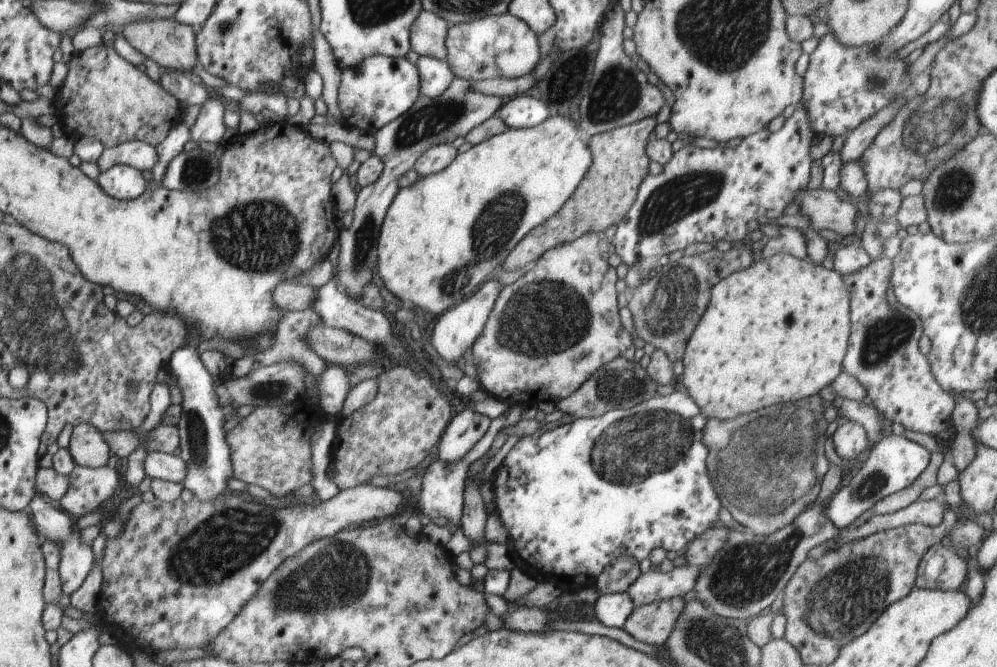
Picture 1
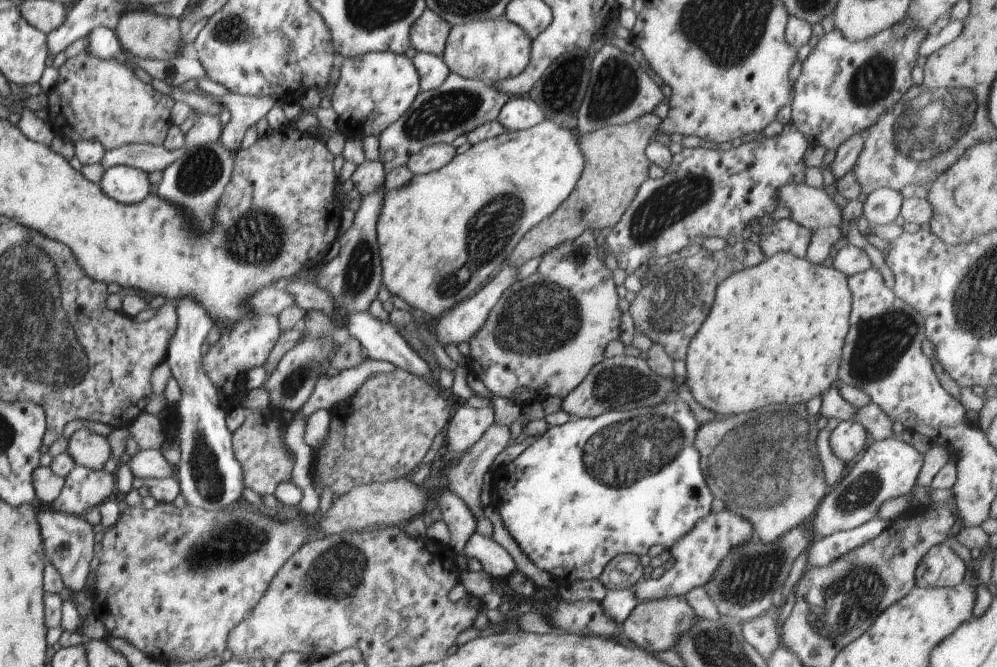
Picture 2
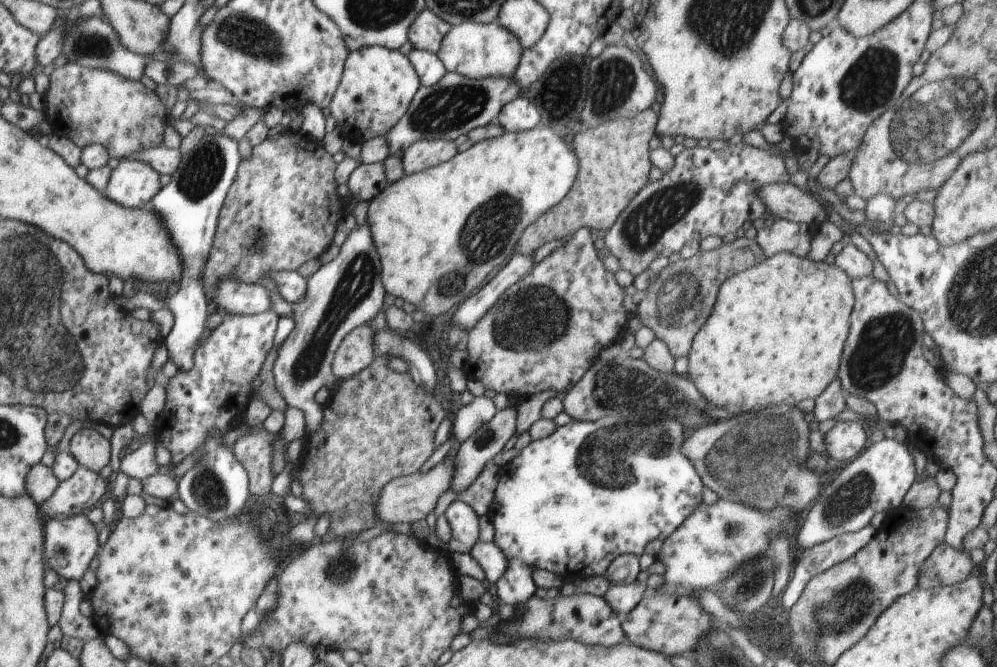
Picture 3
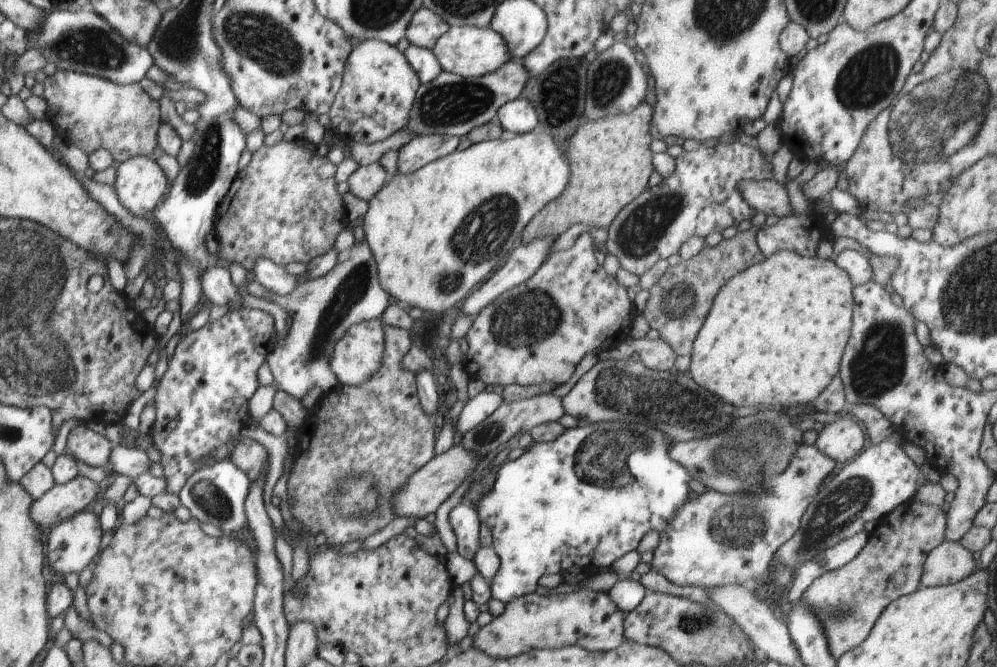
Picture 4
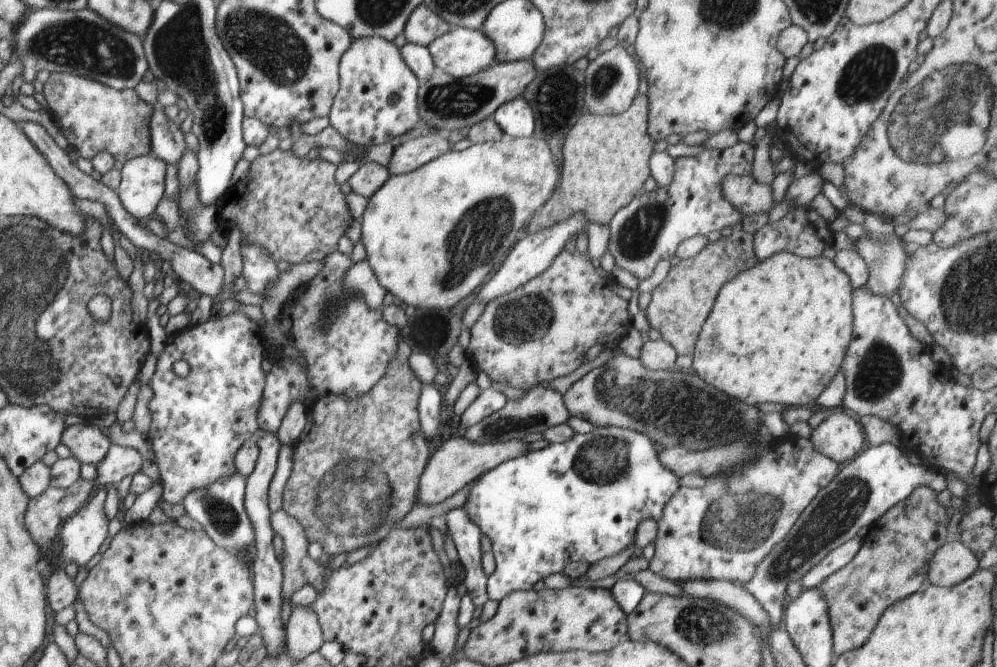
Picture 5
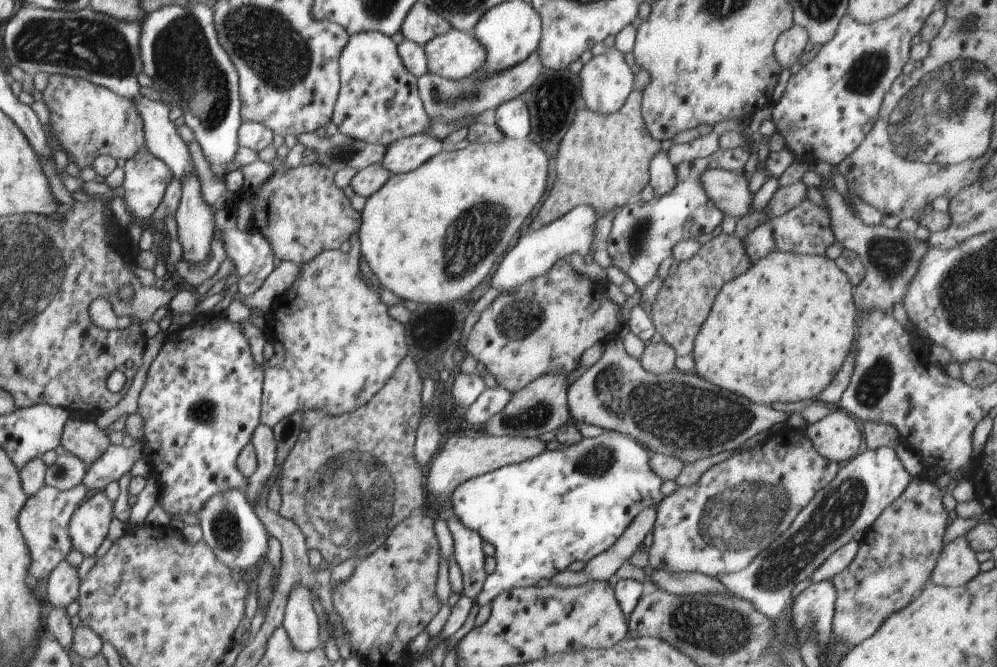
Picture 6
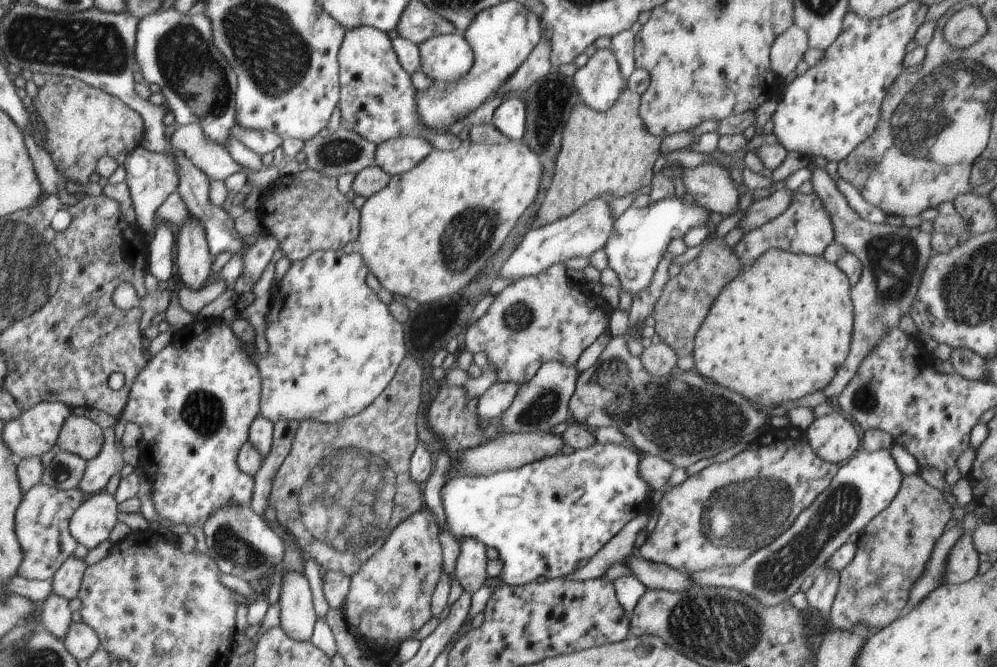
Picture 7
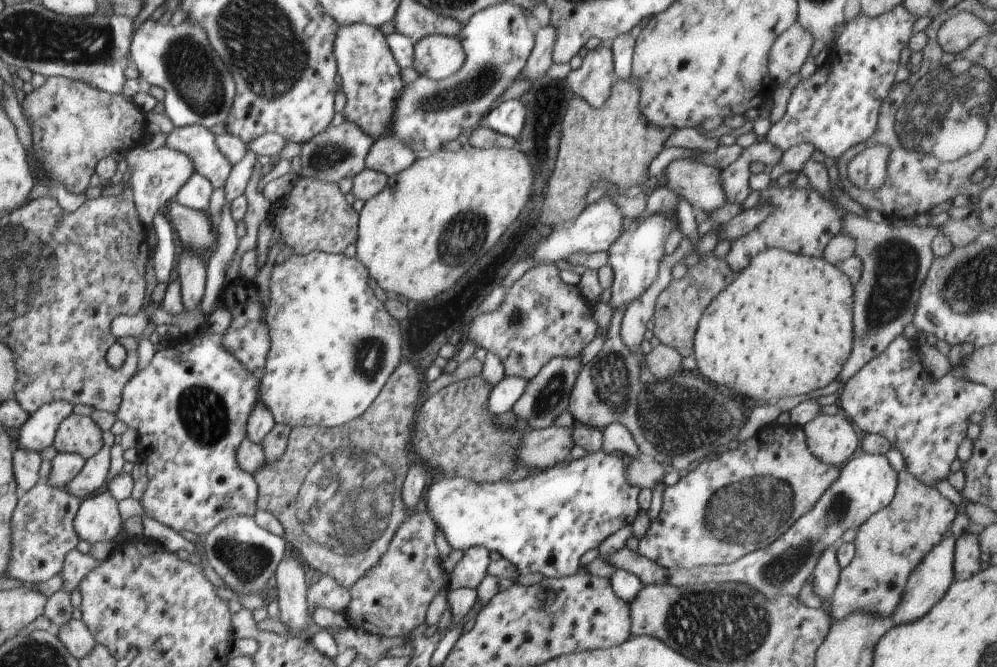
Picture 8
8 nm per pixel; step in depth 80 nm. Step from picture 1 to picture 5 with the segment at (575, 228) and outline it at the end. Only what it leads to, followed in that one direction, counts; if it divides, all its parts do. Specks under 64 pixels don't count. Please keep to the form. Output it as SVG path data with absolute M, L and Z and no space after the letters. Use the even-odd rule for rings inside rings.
M638 93L628 107L620 114L595 115L583 114L580 120L570 128L562 147L562 169L559 183L545 205L531 218L528 232L536 233L560 221L566 220L574 213L584 213L589 222L609 224L612 217L627 205L634 197L643 192L643 184L651 175L649 158L652 156L655 141L648 134L649 106L645 94Z

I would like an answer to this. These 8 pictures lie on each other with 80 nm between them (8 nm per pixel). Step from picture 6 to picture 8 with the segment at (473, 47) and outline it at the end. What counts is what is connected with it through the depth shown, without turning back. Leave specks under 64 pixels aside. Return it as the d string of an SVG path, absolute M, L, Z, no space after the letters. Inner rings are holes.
M428 35L414 42L412 68L420 77L439 81L459 71L465 61L458 37Z

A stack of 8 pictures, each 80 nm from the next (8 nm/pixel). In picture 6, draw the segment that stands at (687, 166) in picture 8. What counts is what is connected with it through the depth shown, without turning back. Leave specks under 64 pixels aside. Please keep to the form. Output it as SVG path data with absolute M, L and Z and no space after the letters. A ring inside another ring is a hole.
M719 168L708 169L703 172L703 175L700 175L700 182L708 198L726 216L733 216L738 219L748 212L754 195L749 191L749 182L745 179L742 172Z

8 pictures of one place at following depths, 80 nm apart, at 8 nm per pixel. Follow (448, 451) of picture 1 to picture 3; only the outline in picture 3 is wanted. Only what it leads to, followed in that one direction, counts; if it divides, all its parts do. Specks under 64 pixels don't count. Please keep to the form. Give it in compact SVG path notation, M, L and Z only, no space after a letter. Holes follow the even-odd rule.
M490 394L474 397L472 402L462 407L454 414L452 433L461 444L477 431L480 426L490 422L497 408Z

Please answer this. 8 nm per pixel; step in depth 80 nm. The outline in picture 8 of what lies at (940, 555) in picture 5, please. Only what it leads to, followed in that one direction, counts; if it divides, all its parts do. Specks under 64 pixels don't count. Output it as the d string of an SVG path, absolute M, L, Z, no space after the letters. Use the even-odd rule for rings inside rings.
M965 531L958 537L954 552L954 581L964 581L981 572L981 550L978 534Z

